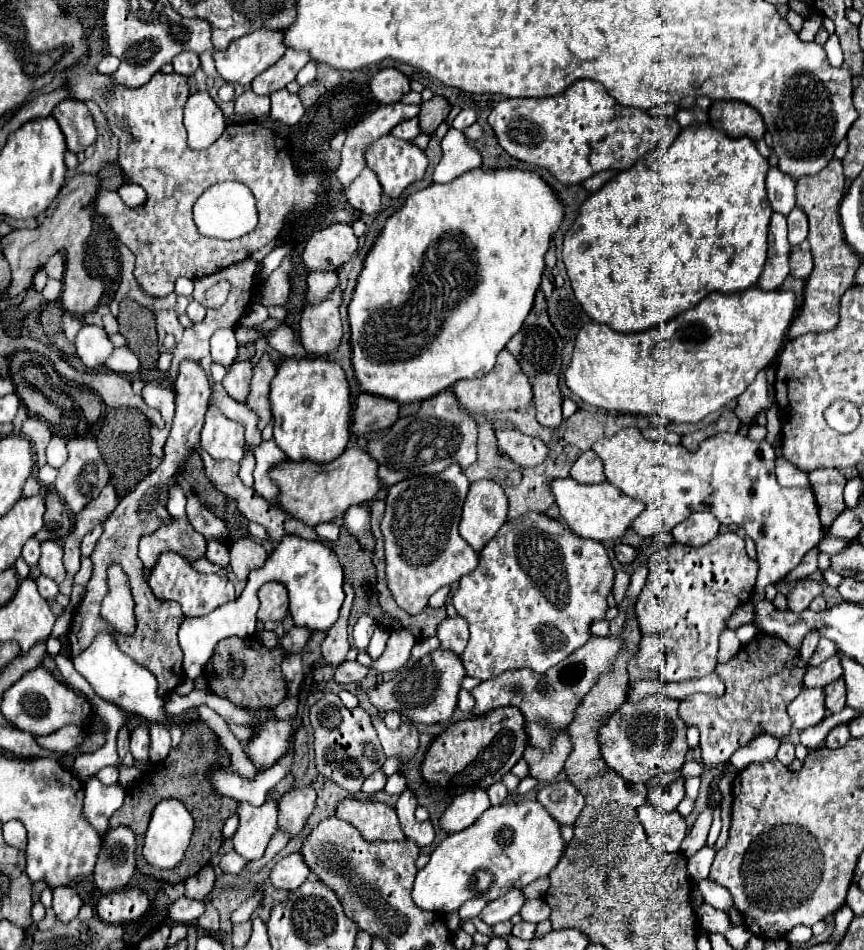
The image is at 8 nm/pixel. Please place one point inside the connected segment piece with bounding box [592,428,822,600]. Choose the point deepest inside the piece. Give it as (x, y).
(733, 477)

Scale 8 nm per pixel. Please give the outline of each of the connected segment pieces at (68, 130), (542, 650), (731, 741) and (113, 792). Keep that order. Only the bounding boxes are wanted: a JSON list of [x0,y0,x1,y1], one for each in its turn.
[[52,98,98,152],[452,514,614,680],[680,634,804,764],[84,778,124,836]]

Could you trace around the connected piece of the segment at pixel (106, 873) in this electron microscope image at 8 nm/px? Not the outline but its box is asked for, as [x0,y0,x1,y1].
[94,826,136,892]

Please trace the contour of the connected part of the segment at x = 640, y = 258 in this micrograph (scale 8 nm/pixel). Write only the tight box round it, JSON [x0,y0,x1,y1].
[562,126,772,334]

